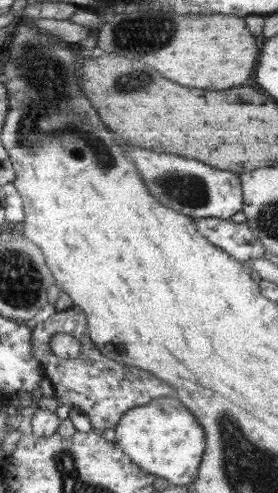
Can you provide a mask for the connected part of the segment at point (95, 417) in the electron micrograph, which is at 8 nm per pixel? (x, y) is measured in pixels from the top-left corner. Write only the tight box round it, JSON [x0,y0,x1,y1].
[33,305,178,434]

